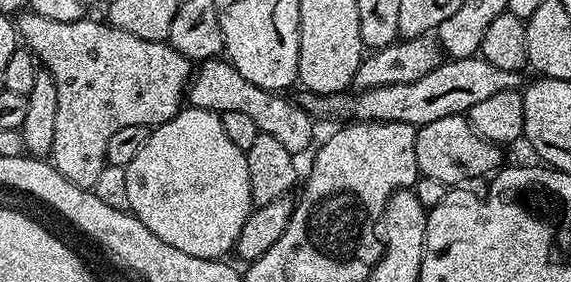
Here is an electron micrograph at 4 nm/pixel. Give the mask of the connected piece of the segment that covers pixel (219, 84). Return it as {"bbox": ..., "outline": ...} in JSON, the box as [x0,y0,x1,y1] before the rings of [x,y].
{"bbox":[185,59,316,155],"outline":[[[216,59],[213,61],[204,61],[194,70],[193,76],[188,84],[185,94],[186,100],[190,102],[196,109],[210,109],[212,113],[222,114],[225,111],[242,111],[245,115],[249,115],[249,119],[253,119],[253,123],[257,123],[260,133],[265,135],[273,135],[273,139],[279,140],[285,146],[285,151],[289,151],[293,155],[300,155],[307,148],[312,148],[311,140],[315,137],[316,122],[305,110],[300,108],[297,103],[291,102],[285,98],[282,92],[262,89],[253,83],[249,83],[249,79],[245,79],[245,75],[241,75],[241,71],[237,71],[231,62],[226,59]]]}

